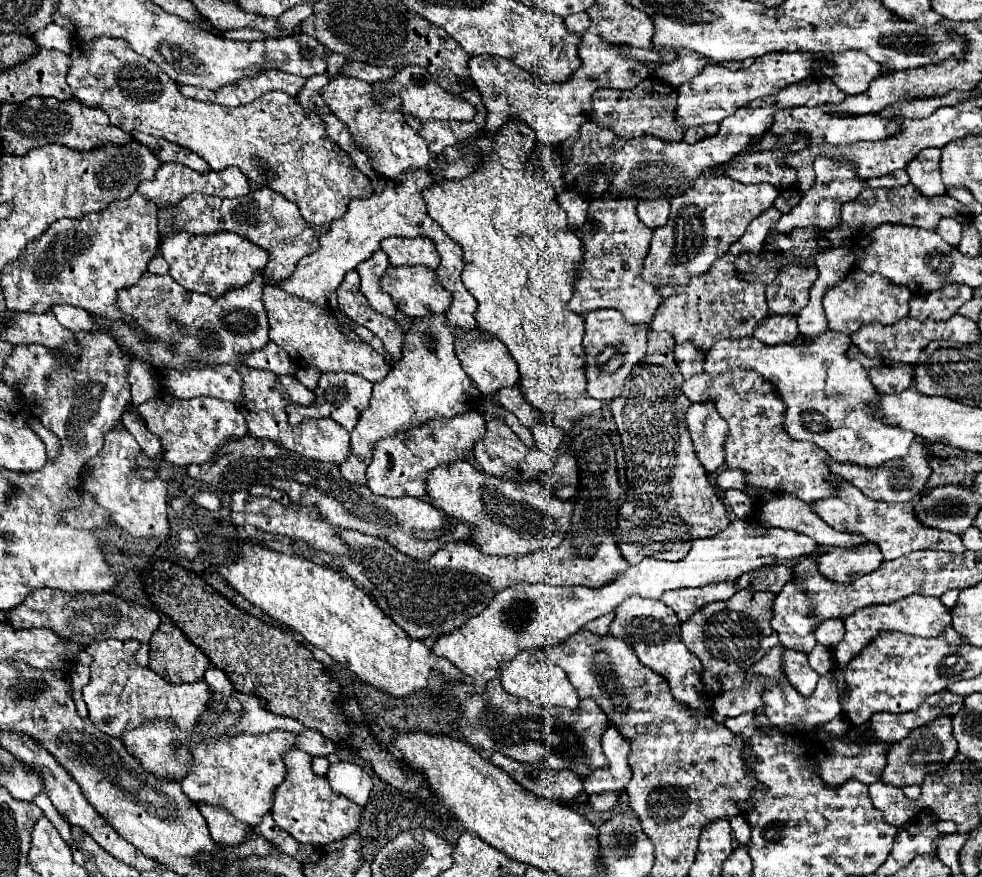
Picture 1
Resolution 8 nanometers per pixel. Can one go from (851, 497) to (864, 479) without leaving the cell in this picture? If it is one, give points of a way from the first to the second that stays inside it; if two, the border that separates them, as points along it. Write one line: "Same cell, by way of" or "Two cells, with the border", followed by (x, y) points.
Two cells, with the border (831, 474), (843, 477), (846, 481), (849, 481), (849, 484), (856, 486), (866, 497), (874, 501), (886, 503), (913, 502)

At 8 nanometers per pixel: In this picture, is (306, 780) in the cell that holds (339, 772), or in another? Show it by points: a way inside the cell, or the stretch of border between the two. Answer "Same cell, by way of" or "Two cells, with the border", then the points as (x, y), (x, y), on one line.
Two cells, with the border (326, 776), (330, 787), (336, 793), (349, 797), (356, 805), (363, 808)

